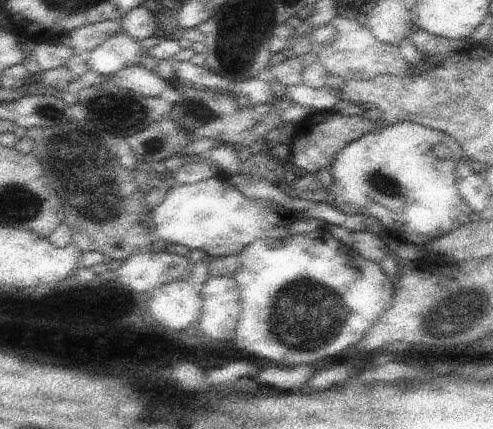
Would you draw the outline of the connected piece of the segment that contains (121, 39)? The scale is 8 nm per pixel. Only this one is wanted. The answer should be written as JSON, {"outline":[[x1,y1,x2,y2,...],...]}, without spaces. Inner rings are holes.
{"outline":[[127,32,113,34,105,44,97,46,89,54,89,70,97,72,101,76,111,76,127,66,141,66,141,60,145,58,147,48,139,46]]}

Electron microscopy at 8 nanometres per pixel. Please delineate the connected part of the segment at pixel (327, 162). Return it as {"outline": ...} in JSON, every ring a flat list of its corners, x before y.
{"outline":[[317,110,295,126,295,132,293,132,293,138,289,144,291,146,291,164,317,176,317,172,329,170,333,166,335,158,347,144,359,140,365,134,371,134,373,128,381,128,381,126,383,126,381,118,377,122,371,122,363,116,339,116,333,110,329,110,329,112]]}

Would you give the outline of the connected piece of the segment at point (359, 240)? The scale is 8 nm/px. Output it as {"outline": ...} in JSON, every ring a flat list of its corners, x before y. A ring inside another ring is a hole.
{"outline":[[321,222,321,228,325,228,329,234,333,234,333,238,337,238,343,246,349,246,359,256,363,256,365,260,371,260,375,264,379,264,387,254,391,254,391,250,387,250,387,246,381,242,381,236,377,236,373,232,365,232,365,230,351,232,341,226,325,224,325,222]]}

